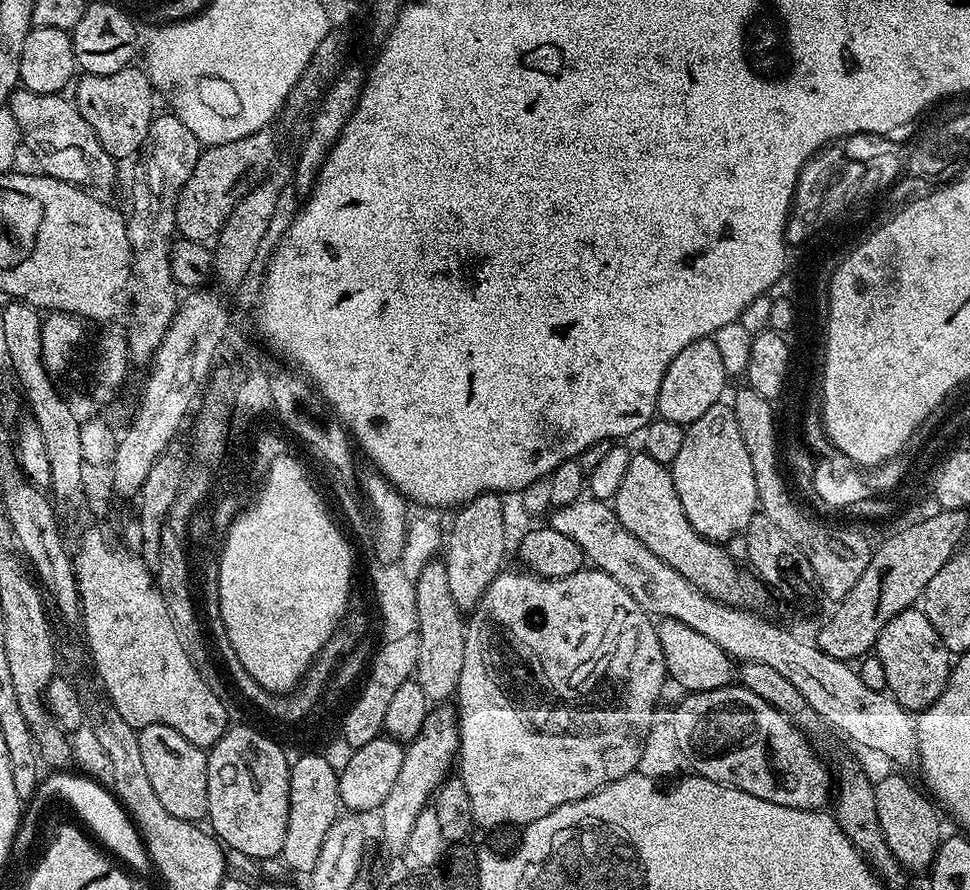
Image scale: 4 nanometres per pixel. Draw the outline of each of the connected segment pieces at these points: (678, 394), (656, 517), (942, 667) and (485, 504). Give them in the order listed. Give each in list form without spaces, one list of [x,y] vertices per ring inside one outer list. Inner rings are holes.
[[[709,338],[690,342],[674,362],[666,370],[666,374],[660,383],[658,390],[658,402],[656,411],[659,419],[678,422],[682,425],[690,425],[710,406],[721,403],[724,392],[724,383],[729,383],[729,376],[726,374],[726,366],[722,366],[722,357],[718,355],[718,346],[715,339]]]
[[[640,450],[630,458],[630,466],[626,466],[626,476],[622,478],[622,486],[618,486],[618,494],[614,501],[616,517],[646,550],[658,554],[671,568],[682,578],[686,578],[697,588],[702,590],[711,600],[720,600],[723,604],[730,604],[734,608],[743,608],[745,610],[759,609],[759,604],[770,595],[769,589],[751,571],[736,568],[738,564],[737,557],[733,556],[731,551],[723,543],[706,540],[694,526],[690,526],[690,518],[686,518],[686,510],[682,510],[682,502],[678,498],[678,490],[674,490],[672,473],[667,467],[654,458],[650,458],[648,453]]]
[[[919,607],[902,610],[886,622],[875,638],[874,655],[878,662],[882,662],[882,670],[886,670],[887,691],[892,699],[913,714],[929,708],[948,684],[950,653],[942,638],[938,638],[938,630],[930,626],[926,614]]]
[[[484,492],[455,511],[442,547],[442,563],[450,594],[461,610],[471,610],[482,598],[492,579],[504,567],[506,554],[506,520],[503,500],[497,493]]]

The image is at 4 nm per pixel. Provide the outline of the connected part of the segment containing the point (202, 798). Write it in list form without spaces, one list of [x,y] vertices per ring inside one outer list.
[[[151,724],[139,729],[140,745],[142,746],[142,763],[146,765],[146,775],[150,777],[150,786],[154,794],[158,794],[158,802],[166,810],[166,814],[174,814],[174,818],[200,822],[208,814],[208,754],[194,742],[186,742],[178,730],[170,730],[170,726]]]

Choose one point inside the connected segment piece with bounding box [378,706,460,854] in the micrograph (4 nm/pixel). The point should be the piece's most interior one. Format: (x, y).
(427, 759)

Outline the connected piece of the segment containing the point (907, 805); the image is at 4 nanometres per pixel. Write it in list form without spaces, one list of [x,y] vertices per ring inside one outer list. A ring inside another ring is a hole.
[[[896,775],[900,776],[884,776],[880,781],[875,781],[874,810],[878,810],[878,826],[882,826],[882,838],[886,840],[886,846],[890,846],[894,858],[905,873],[927,873],[931,869],[942,839],[940,820],[936,817],[938,810],[934,804],[932,806],[928,802],[929,797],[919,787],[916,789],[904,777],[907,775]]]

